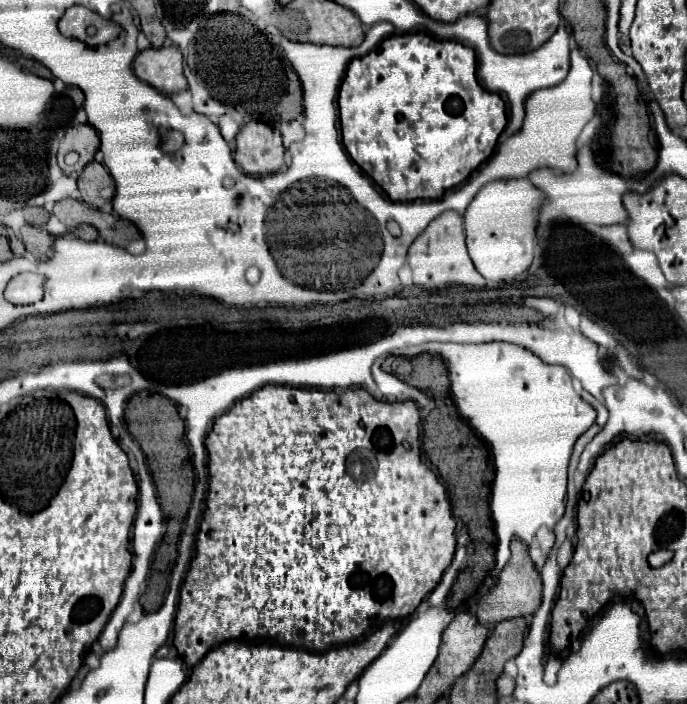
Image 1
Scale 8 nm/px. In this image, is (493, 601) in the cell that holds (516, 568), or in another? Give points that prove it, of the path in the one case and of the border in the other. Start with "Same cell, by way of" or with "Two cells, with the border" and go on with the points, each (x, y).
Same cell, by way of (513, 588)

